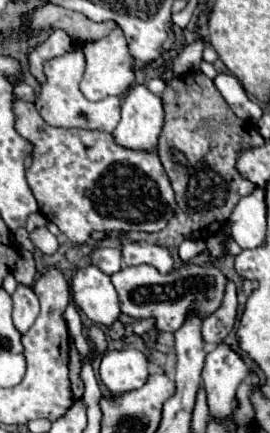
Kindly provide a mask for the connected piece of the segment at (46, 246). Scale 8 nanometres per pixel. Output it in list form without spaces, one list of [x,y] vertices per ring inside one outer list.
[[[40,227],[40,229],[32,231],[32,233],[30,233],[30,239],[32,239],[32,243],[34,243],[44,255],[52,255],[52,253],[56,253],[56,249],[58,249],[58,239],[56,239],[46,227]]]

